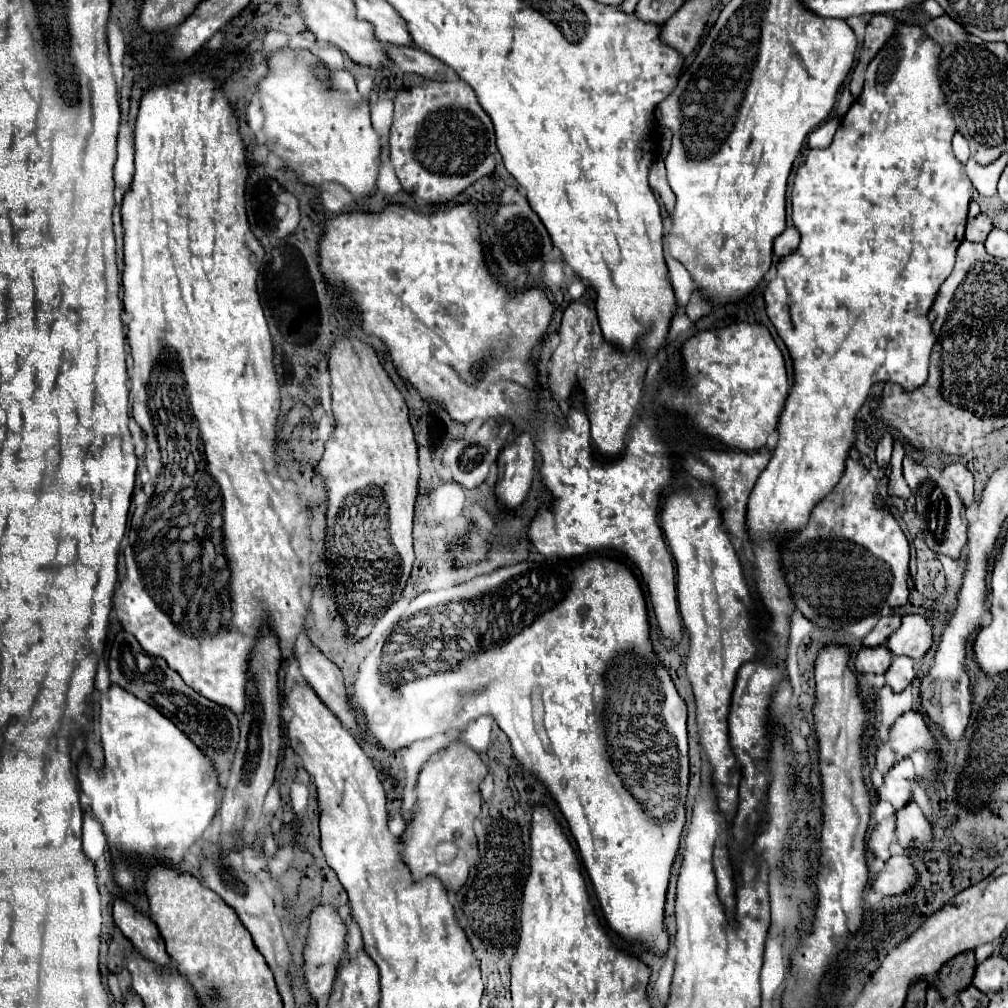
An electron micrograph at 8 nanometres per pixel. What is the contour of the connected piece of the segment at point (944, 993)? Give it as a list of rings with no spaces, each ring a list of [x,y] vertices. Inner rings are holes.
[[[966,951],[956,955],[954,959],[950,959],[938,975],[938,983],[934,983],[934,987],[938,989],[942,999],[952,997],[954,993],[964,991],[974,977],[974,969],[976,969],[976,959],[974,959],[974,951]]]

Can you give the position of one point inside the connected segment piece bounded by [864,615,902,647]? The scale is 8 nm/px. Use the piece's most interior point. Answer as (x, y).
(886, 625)

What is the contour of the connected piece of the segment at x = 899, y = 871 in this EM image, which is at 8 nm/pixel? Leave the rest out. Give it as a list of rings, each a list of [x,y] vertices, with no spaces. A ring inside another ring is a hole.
[[[898,853],[886,861],[886,867],[874,879],[872,889],[880,891],[882,895],[902,895],[914,889],[916,881],[918,873],[912,859],[906,857],[904,853]]]

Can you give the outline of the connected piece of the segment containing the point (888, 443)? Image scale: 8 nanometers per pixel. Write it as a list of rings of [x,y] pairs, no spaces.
[[[884,433],[878,439],[878,447],[876,447],[876,461],[882,469],[886,469],[886,465],[890,463],[890,455],[892,455],[892,437],[888,433]]]

